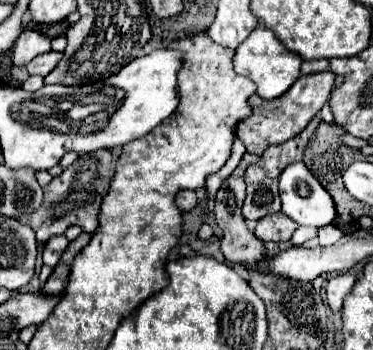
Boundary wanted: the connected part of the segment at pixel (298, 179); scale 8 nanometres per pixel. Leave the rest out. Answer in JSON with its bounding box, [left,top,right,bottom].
[279,162,335,226]

